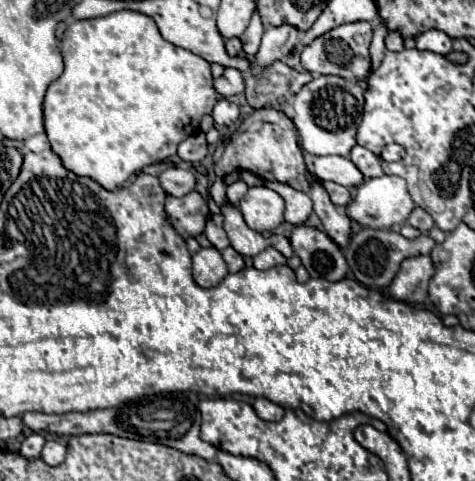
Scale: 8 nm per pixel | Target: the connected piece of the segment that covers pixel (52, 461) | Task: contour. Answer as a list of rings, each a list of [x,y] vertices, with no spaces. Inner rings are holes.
[[[46,441],[40,457],[48,465],[60,465],[64,461],[64,451],[66,451],[64,443],[60,443],[60,441]]]

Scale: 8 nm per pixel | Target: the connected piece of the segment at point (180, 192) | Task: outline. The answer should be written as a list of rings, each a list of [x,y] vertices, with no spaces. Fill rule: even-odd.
[[[168,167],[158,175],[158,179],[162,189],[172,197],[184,197],[186,193],[194,191],[194,183],[196,183],[190,171],[178,169],[178,167]]]

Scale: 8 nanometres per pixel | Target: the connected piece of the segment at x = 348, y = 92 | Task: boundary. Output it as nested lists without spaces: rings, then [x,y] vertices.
[[[318,75],[306,83],[294,97],[294,125],[300,133],[302,147],[312,155],[342,155],[348,157],[356,145],[356,131],[362,119],[364,91],[358,81],[348,81],[336,75]]]

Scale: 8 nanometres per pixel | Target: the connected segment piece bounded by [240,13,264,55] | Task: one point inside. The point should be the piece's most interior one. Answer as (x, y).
(252, 36)

